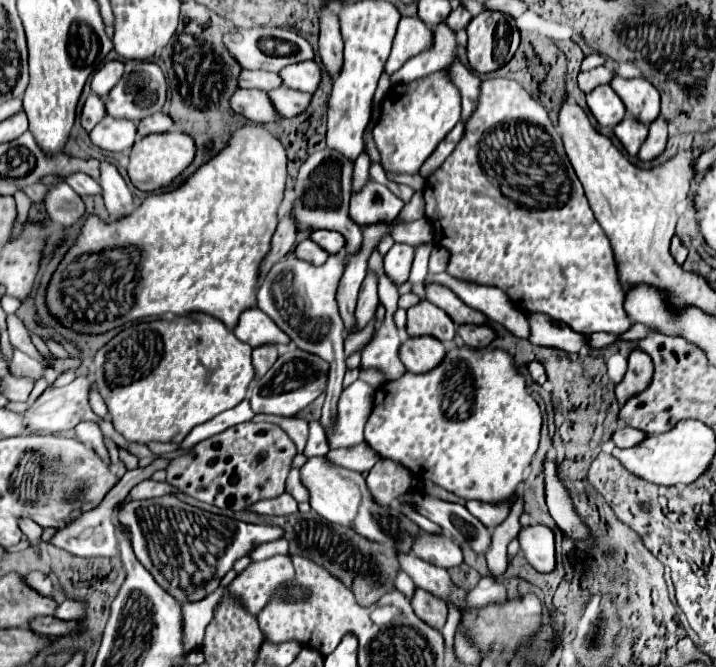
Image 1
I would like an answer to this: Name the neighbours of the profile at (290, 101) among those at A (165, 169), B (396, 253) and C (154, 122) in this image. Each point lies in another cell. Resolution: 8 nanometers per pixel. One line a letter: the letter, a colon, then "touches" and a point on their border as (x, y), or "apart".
A: apart
B: apart
C: apart

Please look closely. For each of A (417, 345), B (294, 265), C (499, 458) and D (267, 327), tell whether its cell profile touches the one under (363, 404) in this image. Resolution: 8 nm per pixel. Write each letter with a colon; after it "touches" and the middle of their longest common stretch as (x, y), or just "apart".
A: apart
B: touches (335, 410)
C: touches (369, 415)
D: apart

